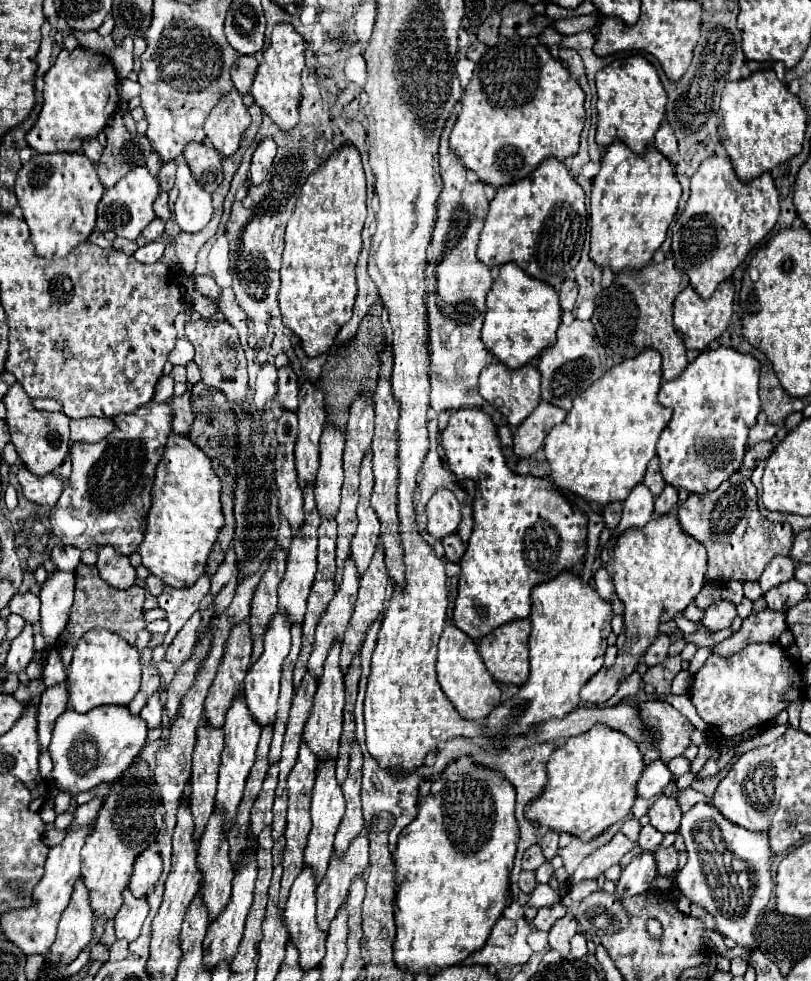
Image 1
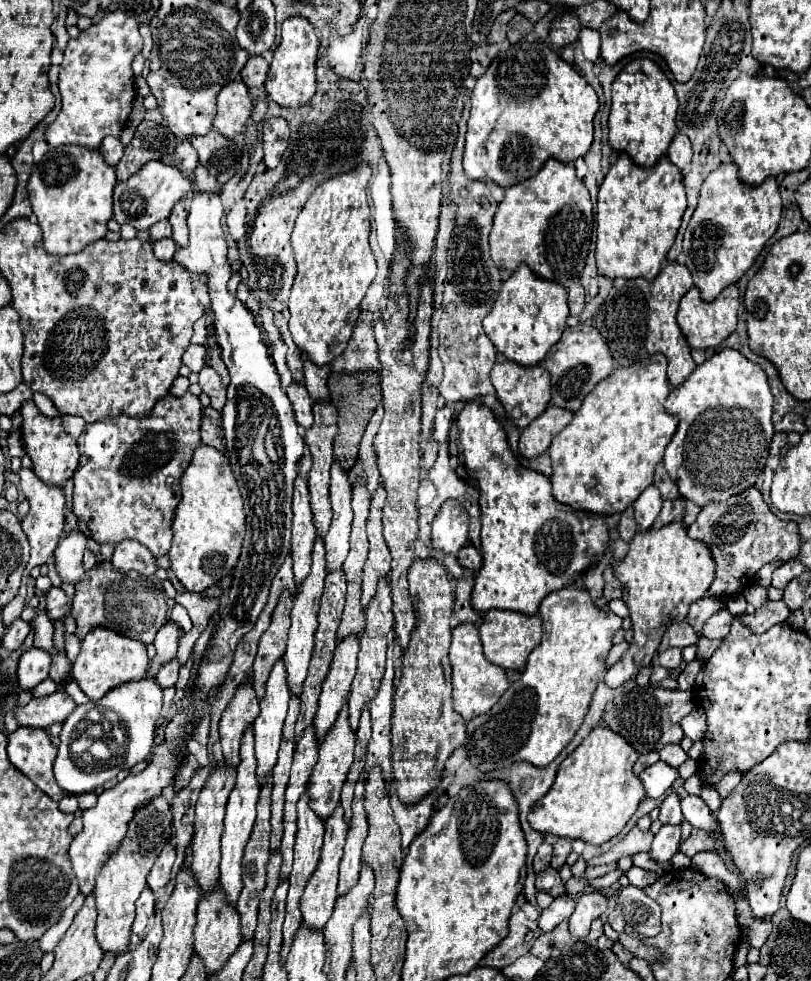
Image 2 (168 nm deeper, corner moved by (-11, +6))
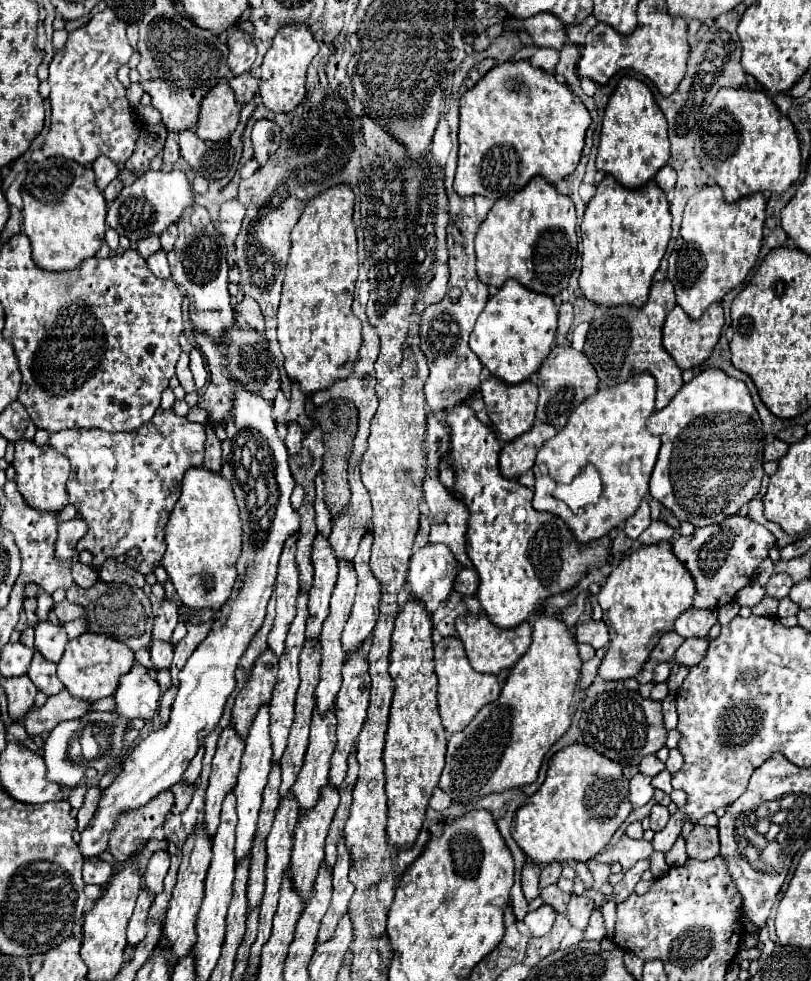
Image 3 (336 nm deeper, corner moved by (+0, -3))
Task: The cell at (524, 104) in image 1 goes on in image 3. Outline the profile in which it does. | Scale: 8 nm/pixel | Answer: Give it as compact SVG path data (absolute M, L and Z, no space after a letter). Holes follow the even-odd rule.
M506 61L488 71L472 89L460 97L460 153L454 179L454 191L460 197L482 195L502 199L518 193L532 177L544 177L552 185L574 173L584 149L590 113L566 85L558 83L554 73L532 67L528 61Z

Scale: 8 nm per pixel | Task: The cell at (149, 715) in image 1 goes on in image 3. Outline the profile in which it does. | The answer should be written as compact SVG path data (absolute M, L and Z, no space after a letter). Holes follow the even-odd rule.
M152 639L150 655L152 655L152 661L158 667L158 671L164 669L164 667L170 667L170 663L172 663L172 643L170 641L154 641Z

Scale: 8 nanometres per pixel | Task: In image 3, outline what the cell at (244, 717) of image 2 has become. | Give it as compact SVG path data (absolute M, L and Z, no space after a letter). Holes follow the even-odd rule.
M226 727L218 739L218 749L212 761L210 785L206 789L204 799L204 827L208 829L208 837L212 839L220 821L220 809L224 803L224 795L228 795L236 785L236 775L240 771L240 757L244 751L244 741L238 737L234 727Z

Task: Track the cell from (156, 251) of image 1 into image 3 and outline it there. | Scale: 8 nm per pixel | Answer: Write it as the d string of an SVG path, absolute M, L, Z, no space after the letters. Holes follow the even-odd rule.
M162 249L156 251L152 257L148 257L146 263L148 263L150 271L152 271L156 277L160 277L160 279L166 279L166 277L172 275L172 273L170 273L170 265L168 265L168 261L166 261L166 253L164 253Z

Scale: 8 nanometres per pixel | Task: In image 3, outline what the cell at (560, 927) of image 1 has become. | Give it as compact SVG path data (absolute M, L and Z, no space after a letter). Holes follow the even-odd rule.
M570 893L570 903L568 903L568 919L572 925L586 929L590 913L594 909L594 901L586 895L574 895Z

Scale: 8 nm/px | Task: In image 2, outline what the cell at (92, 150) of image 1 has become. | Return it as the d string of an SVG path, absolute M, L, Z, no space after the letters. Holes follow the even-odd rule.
M107 136L103 142L101 142L101 148L99 148L101 156L105 158L105 162L109 166L115 166L119 162L119 158L123 156L123 144L119 138L113 138L113 136Z

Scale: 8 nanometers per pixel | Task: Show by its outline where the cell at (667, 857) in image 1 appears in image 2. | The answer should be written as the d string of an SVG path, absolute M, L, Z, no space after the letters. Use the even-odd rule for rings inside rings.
M693 828L693 830L691 830L691 836L689 836L687 840L681 842L679 852L683 852L685 856L691 858L691 856L695 856L697 852L703 852L703 850L715 850L715 848L717 848L717 840L715 840L715 836L703 832L703 830Z

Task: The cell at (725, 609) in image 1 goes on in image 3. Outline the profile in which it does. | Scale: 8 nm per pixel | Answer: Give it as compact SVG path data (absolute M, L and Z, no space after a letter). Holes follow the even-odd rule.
M702 637L702 639L686 639L678 647L678 651L674 653L672 661L680 663L684 667L694 667L694 665L698 665L698 661L704 659L706 649L708 649L708 639L706 637Z

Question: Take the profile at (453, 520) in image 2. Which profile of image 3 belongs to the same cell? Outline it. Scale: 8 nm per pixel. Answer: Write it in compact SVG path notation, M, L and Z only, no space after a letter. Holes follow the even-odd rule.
M426 545L412 555L408 571L410 597L422 601L428 613L434 613L454 589L458 561L446 545Z

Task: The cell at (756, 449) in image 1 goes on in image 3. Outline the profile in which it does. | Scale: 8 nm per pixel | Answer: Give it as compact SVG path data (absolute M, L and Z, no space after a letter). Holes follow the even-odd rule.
M774 439L770 445L766 445L766 451L764 451L764 459L766 461L778 461L780 457L784 457L788 451L788 445L780 439Z

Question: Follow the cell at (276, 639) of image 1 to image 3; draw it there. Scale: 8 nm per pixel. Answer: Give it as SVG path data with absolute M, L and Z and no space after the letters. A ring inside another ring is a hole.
M264 705L264 709L260 709L260 713L256 715L248 739L246 739L246 749L242 755L242 767L240 767L240 775L238 775L238 783L234 787L234 795L236 795L236 811L238 811L238 825L236 825L236 863L242 861L244 857L248 857L250 847L252 847L252 837L256 831L256 821L258 821L258 811L262 805L262 791L266 787L268 781L268 773L272 769L270 757L272 757L272 745L270 745L270 733L268 733L268 725L270 725L270 715L268 715L268 707Z

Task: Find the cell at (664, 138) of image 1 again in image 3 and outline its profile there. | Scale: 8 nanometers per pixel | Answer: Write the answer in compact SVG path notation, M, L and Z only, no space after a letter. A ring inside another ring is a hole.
M666 165L666 167L662 167L662 169L658 171L658 175L656 175L654 181L660 185L660 189L662 189L664 193L668 193L668 191L676 185L676 171L674 171L670 165Z

